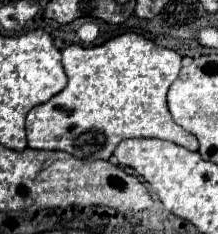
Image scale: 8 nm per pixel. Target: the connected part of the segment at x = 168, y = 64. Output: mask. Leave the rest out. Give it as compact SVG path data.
M134 32L114 36L100 46L66 46L62 66L68 84L46 104L38 104L28 112L28 146L62 150L80 160L110 160L118 142L126 138L160 138L198 150L196 136L178 126L166 106L166 94L178 78L180 60L174 50L156 46Z

